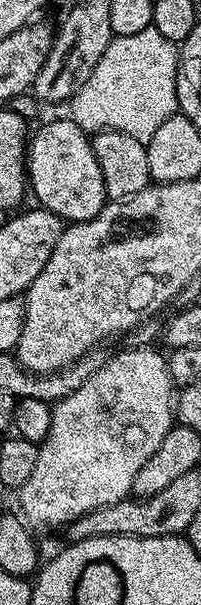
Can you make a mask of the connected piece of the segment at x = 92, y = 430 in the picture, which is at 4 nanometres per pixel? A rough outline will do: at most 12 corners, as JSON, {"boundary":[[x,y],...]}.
{"boundary":[[129,346],[52,405],[19,490],[34,533],[126,499],[175,427]]}

